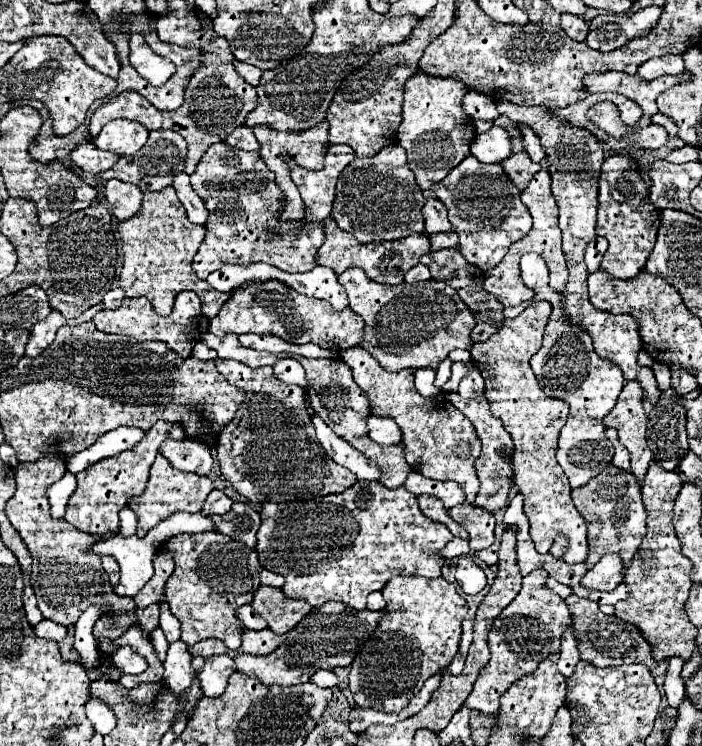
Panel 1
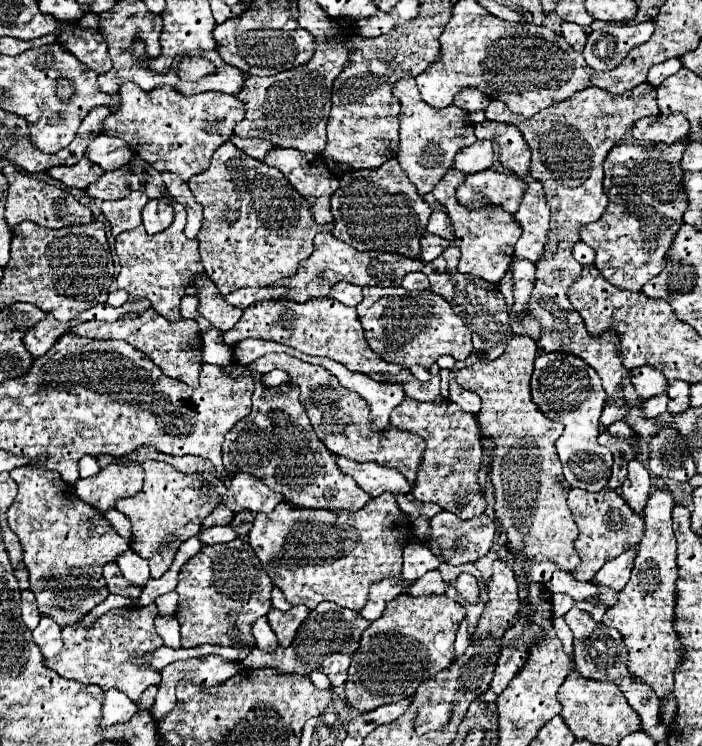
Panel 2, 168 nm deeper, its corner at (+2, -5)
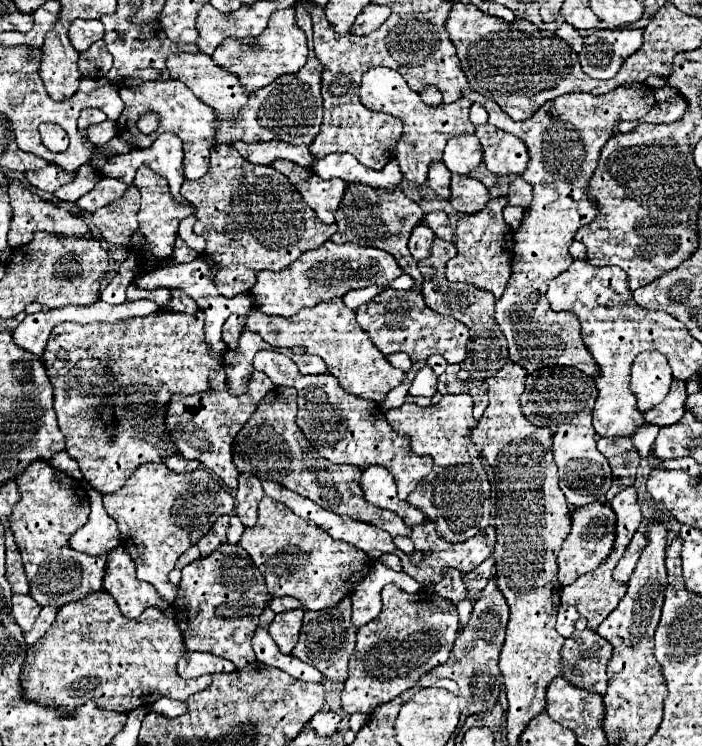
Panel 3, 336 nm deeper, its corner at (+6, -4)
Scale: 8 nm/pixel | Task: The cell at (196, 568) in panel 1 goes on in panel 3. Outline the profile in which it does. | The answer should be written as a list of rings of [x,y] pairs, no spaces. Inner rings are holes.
[[[223,544],[213,556],[199,558],[183,568],[175,606],[175,620],[189,650],[209,652],[233,662],[239,670],[255,662],[251,638],[267,606],[265,578],[239,544]]]

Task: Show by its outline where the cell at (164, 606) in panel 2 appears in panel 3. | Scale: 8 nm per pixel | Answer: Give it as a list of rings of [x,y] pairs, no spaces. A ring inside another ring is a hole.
[[[141,464],[121,490],[103,494],[103,506],[119,526],[121,546],[137,564],[137,578],[153,584],[163,600],[174,602],[177,586],[169,584],[167,574],[175,568],[179,556],[209,532],[219,516],[233,512],[235,500],[207,470],[175,474],[165,464]]]

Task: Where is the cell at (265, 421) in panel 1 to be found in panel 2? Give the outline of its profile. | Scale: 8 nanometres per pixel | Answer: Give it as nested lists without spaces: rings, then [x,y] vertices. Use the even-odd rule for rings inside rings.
[[[237,363],[223,367],[223,373],[229,377],[241,377],[249,373],[255,381],[251,413],[237,421],[223,441],[223,467],[229,473],[241,471],[255,475],[295,507],[357,511],[365,505],[365,501],[369,501],[369,495],[351,477],[337,469],[333,455],[317,439],[309,417],[299,403],[299,389],[295,383],[265,387],[257,371]]]

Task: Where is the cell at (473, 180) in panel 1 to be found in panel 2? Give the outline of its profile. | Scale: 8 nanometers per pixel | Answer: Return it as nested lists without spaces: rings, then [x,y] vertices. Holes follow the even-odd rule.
[[[451,169],[433,189],[435,199],[447,209],[447,215],[455,229],[453,243],[461,249],[461,259],[457,269],[461,273],[481,277],[489,283],[501,281],[501,277],[505,275],[505,269],[513,259],[513,247],[521,237],[521,225],[517,225],[517,219],[511,213],[507,213],[501,205],[485,205],[483,209],[473,209],[473,211],[461,205],[455,197],[455,191],[463,181],[465,181],[465,175],[461,171]]]

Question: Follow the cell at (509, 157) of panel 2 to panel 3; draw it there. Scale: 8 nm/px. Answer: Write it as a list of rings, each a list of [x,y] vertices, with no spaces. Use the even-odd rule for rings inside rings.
[[[489,124],[477,126],[475,136],[481,142],[483,164],[489,172],[497,176],[517,176],[523,174],[529,162],[527,146],[513,134],[501,132]]]

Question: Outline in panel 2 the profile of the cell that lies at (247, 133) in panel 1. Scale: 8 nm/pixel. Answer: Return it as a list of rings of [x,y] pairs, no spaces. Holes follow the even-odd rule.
[[[233,135],[231,137],[231,143],[235,145],[235,147],[239,147],[243,153],[247,153],[249,157],[253,157],[253,159],[263,159],[265,157],[265,153],[273,147],[269,141],[265,141],[265,139],[257,139],[257,137],[251,137],[251,139],[243,139],[243,137],[237,137],[237,135]]]

